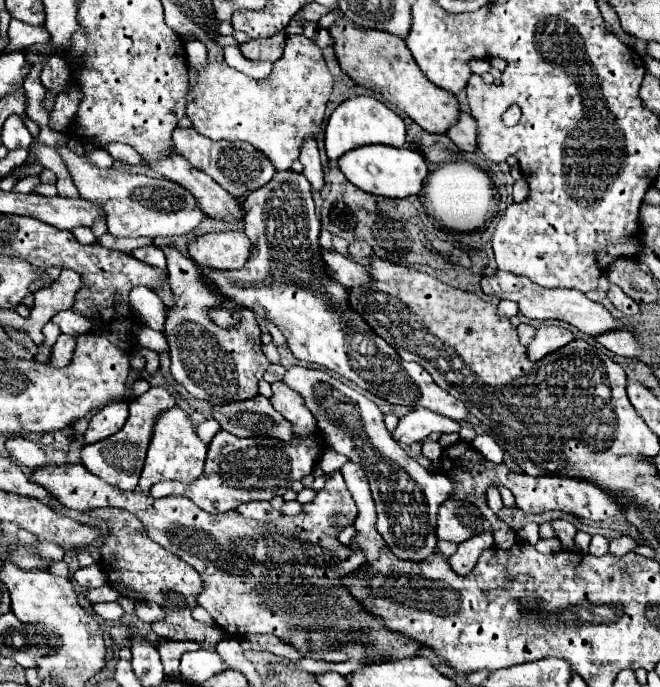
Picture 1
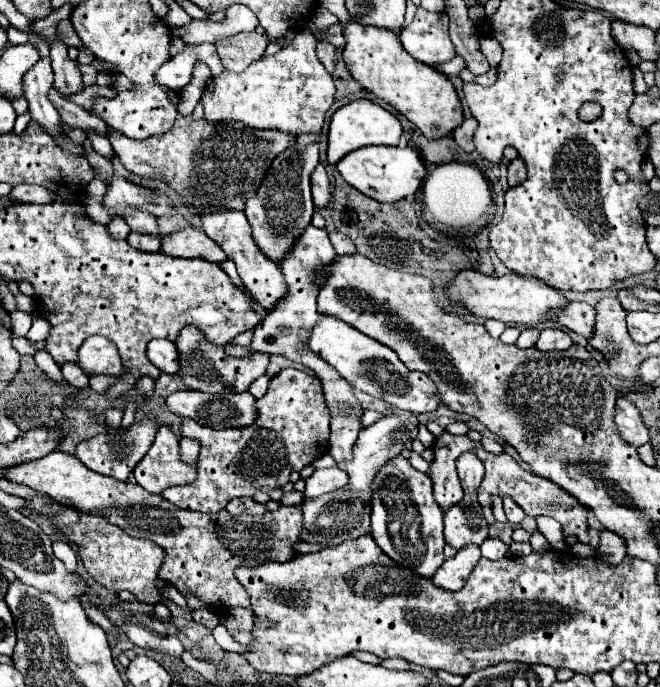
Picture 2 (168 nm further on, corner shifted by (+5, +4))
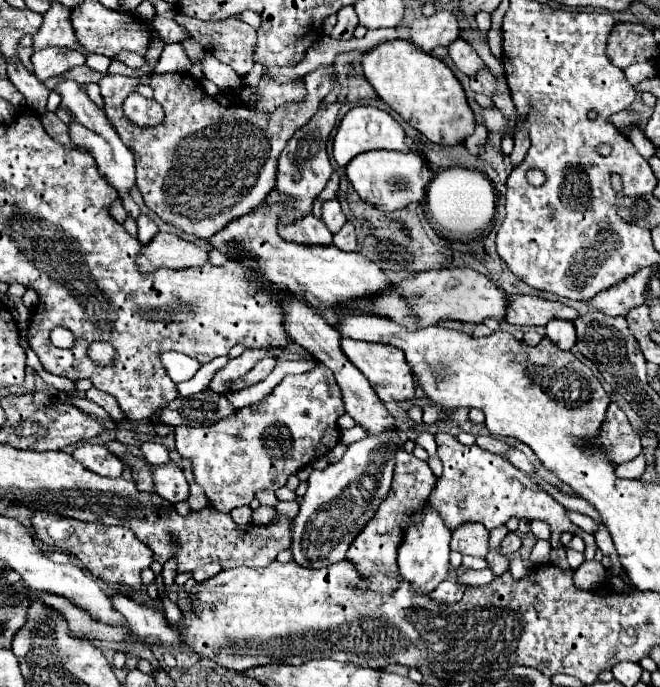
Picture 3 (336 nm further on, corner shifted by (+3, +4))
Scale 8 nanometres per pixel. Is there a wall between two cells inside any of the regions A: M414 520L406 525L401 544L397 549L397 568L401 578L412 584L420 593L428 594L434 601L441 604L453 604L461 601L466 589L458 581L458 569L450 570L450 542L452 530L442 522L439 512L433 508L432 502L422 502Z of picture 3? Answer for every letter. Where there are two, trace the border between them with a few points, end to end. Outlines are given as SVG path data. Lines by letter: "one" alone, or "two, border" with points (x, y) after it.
A: two, border (450, 570), (446, 577), (427, 593)

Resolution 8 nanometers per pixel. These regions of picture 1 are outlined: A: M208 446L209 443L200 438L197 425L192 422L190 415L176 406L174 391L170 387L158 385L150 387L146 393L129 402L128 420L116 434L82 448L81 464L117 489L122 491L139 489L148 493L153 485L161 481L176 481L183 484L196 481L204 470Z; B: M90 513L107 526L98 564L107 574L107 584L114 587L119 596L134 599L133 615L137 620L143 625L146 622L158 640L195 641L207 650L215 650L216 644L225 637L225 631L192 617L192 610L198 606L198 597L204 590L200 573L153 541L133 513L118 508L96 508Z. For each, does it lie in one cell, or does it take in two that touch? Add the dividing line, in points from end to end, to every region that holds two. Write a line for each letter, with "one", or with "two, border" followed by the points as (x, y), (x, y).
A: two, border (175, 406), (163, 409), (152, 422), (137, 488)
B: two, border (135, 602), (151, 600), (161, 608), (163, 617), (149, 627)

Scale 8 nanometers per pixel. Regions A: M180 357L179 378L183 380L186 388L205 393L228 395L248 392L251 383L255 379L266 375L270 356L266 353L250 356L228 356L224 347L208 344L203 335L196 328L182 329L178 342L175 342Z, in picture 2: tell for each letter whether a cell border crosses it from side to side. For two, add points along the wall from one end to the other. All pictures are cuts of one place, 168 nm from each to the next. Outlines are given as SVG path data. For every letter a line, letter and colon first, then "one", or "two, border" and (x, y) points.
A: one

